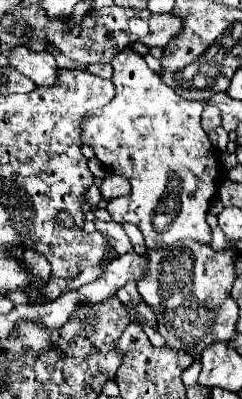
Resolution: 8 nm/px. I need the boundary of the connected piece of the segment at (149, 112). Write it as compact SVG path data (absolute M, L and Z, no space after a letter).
M131 48L121 50L121 52L117 54L117 58L113 58L111 64L113 64L113 78L111 78L111 80L113 80L115 90L117 90L115 98L113 98L111 104L107 104L105 108L93 110L93 112L91 112L89 116L85 116L85 120L83 120L83 142L89 144L89 146L95 150L95 156L105 164L105 168L107 168L109 172L127 178L127 180L131 182L131 186L133 186L133 192L131 192L131 194L127 194L127 196L119 196L119 198L115 198L115 200L109 200L109 204L107 204L107 212L111 214L113 222L117 222L117 224L125 224L125 222L135 224L135 226L141 230L147 248L169 246L169 244L173 244L175 240L183 240L183 238L193 238L193 240L199 240L199 242L203 242L203 244L209 244L209 242L211 242L211 228L207 226L205 216L207 216L207 206L209 206L211 198L217 194L219 162L217 162L217 156L213 154L213 144L209 142L205 130L201 128L201 112L203 112L203 104L201 104L201 102L193 102L193 100L179 98L179 96L175 94L175 90L169 88L169 86L161 80L161 76L155 74L155 72L145 64L143 56L137 54L137 52L131 50Z

